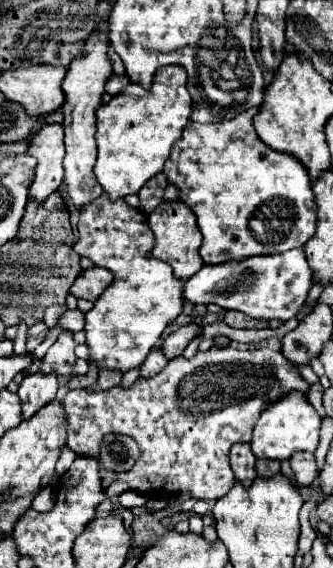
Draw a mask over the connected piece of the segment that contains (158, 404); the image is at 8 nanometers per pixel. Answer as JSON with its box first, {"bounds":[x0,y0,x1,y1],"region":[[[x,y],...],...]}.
{"bounds":[62,337,310,503],"region":[[[278,337],[262,339],[256,343],[230,341],[224,347],[212,347],[206,353],[198,351],[194,357],[172,359],[156,377],[136,381],[130,389],[112,387],[100,393],[70,391],[62,399],[64,415],[68,421],[66,445],[86,457],[96,457],[96,445],[108,433],[130,435],[140,447],[140,459],[120,479],[126,481],[134,491],[148,499],[168,499],[160,495],[174,495],[184,489],[192,491],[196,499],[214,503],[234,485],[234,473],[230,469],[230,447],[234,443],[248,443],[256,419],[268,409],[268,403],[276,403],[280,395],[288,391],[300,391],[308,395],[310,383],[302,379],[298,367],[282,355],[282,341]]]}

